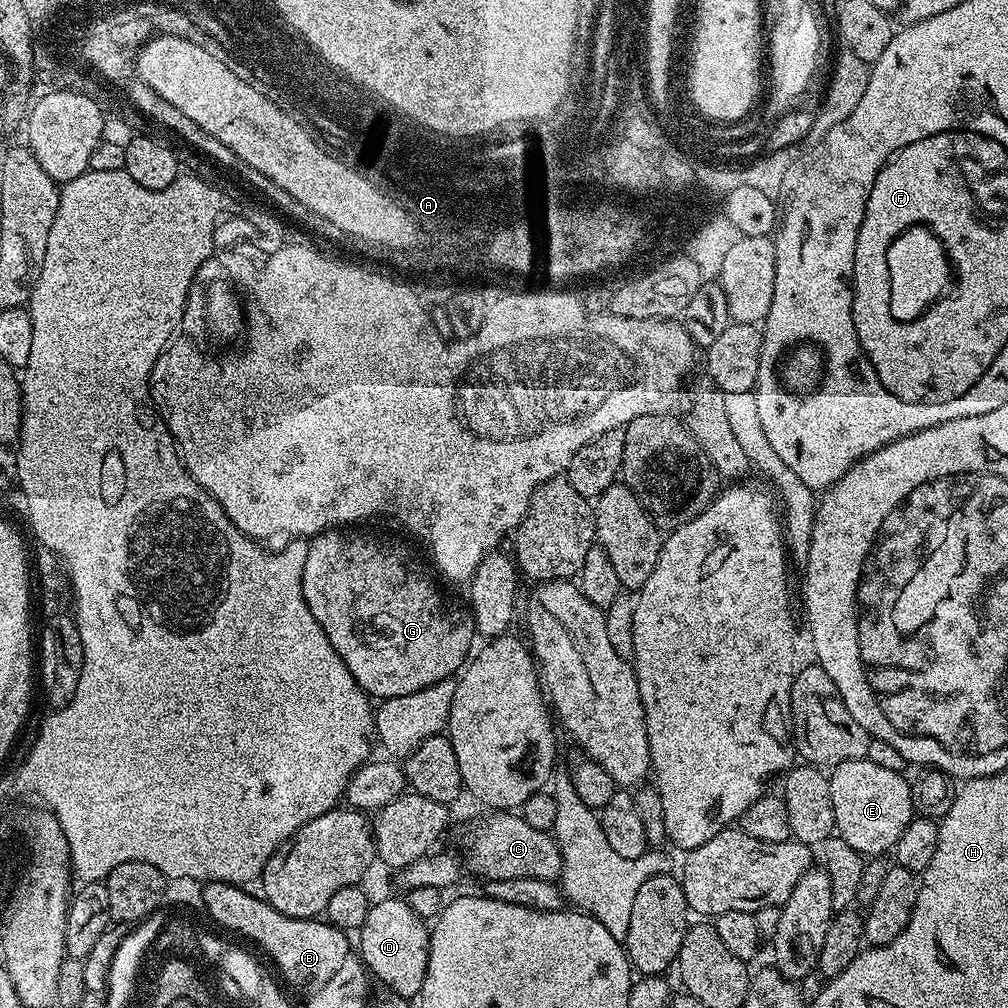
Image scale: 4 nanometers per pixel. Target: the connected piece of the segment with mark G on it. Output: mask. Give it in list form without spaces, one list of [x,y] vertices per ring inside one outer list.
[[[330,528],[326,532],[319,532],[317,536],[311,537],[307,541],[308,553],[306,554],[306,566],[302,570],[302,594],[306,598],[306,606],[310,614],[326,630],[326,638],[330,638],[330,646],[346,662],[350,674],[358,682],[358,686],[363,692],[368,693],[369,697],[379,698],[381,701],[394,698],[398,695],[414,694],[415,691],[422,690],[424,687],[433,686],[435,683],[442,682],[455,677],[457,673],[465,667],[469,659],[470,651],[468,647],[472,644],[474,637],[474,625],[471,615],[460,612],[451,612],[444,605],[444,596],[436,589],[436,584],[424,573],[424,568],[412,557],[412,552],[404,544],[399,544],[396,540],[391,540],[388,536],[375,536],[372,532],[356,532],[360,530],[341,530]]]

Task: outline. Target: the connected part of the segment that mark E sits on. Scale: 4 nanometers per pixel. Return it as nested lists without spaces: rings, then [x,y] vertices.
[[[869,760],[842,762],[831,769],[828,785],[834,802],[836,832],[849,846],[854,846],[865,858],[880,858],[896,847],[902,830],[914,818],[911,802],[911,783],[894,770],[874,766]]]

